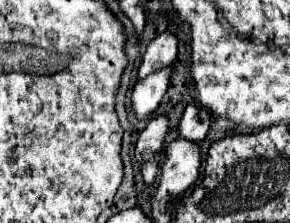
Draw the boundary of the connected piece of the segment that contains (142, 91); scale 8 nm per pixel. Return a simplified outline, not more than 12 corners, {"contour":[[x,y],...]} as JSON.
{"contour":[[171,67],[135,83],[131,113],[145,119],[155,113],[169,89]]}

